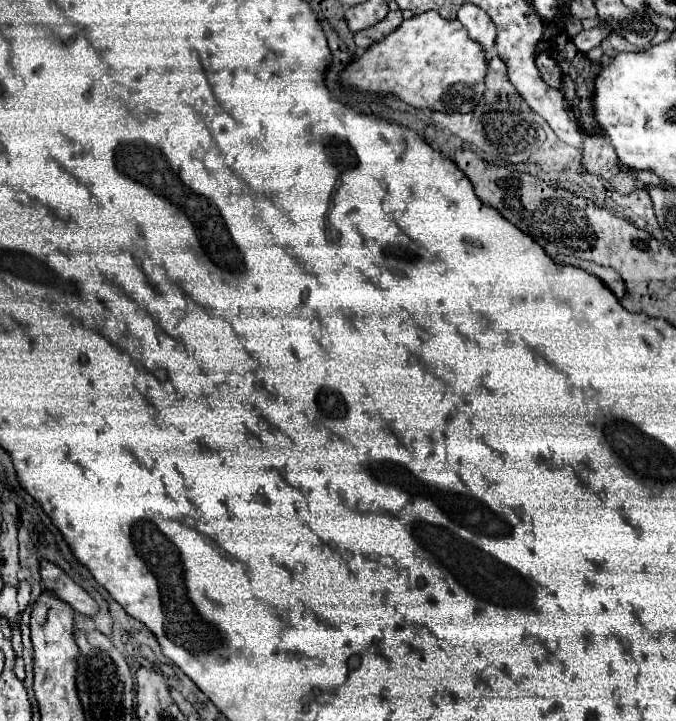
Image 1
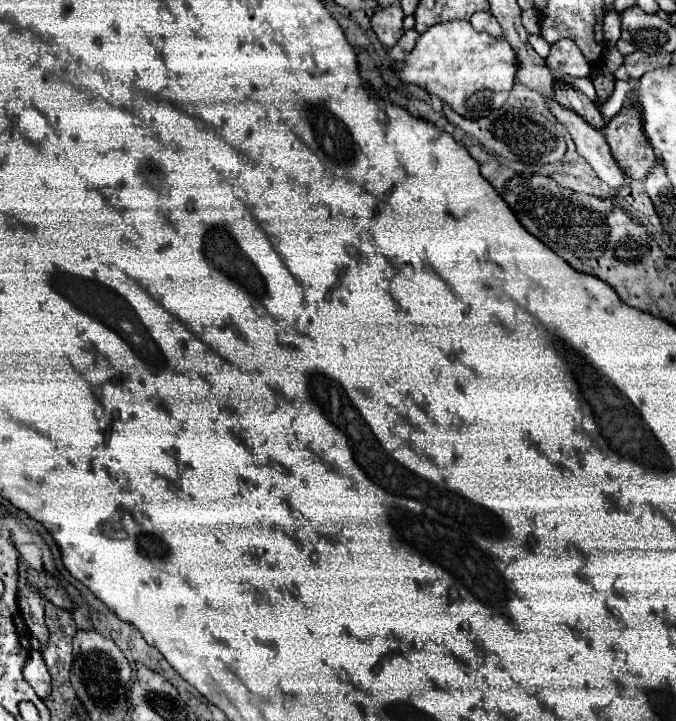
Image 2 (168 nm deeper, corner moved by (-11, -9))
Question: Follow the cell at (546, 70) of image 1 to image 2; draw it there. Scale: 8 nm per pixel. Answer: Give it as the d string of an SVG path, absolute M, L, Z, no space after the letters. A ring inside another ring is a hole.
M558 82L558 86L556 86L556 96L554 96L554 98L560 102L560 106L570 108L570 110L574 110L576 114L580 114L592 128L604 130L606 120L602 118L600 110L594 106L594 102L590 102L580 90L576 90L576 88L568 86L568 84Z

